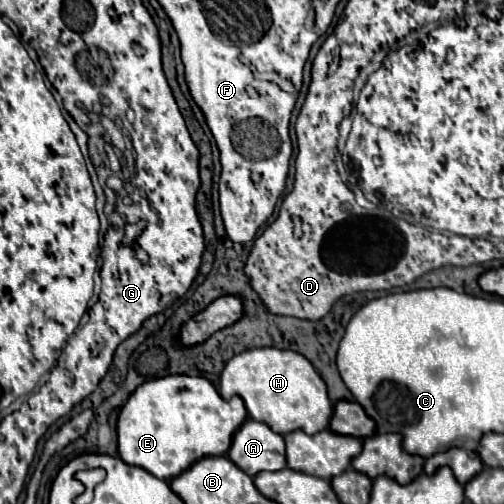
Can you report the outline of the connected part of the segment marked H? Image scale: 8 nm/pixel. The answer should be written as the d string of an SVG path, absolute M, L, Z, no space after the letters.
M263 347L263 349L249 349L245 353L239 353L225 365L221 373L219 393L223 399L231 399L233 395L239 395L245 401L245 407L252 419L269 423L269 427L281 435L291 433L293 429L303 429L305 433L317 433L329 425L329 419L333 413L333 405L327 397L327 387L319 377L319 373L313 369L313 365L305 357L287 349L281 351L275 347Z

